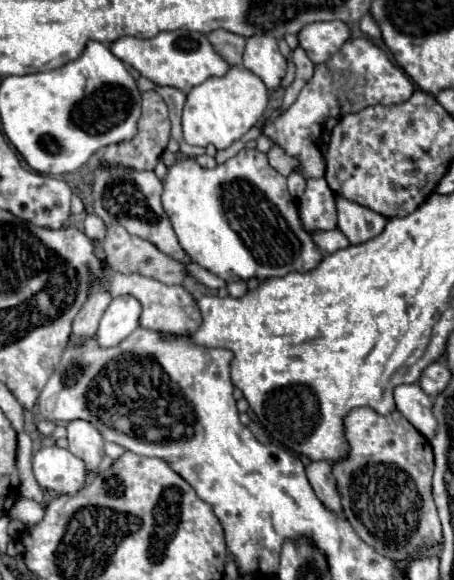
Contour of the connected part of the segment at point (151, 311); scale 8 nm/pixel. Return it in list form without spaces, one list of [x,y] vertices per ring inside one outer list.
[[[108,267],[108,293],[114,297],[120,295],[132,295],[140,301],[142,305],[142,315],[140,315],[140,327],[152,329],[152,331],[162,331],[162,333],[192,333],[200,327],[202,317],[196,307],[194,297],[182,287],[182,285],[164,285],[160,281],[130,273],[124,275],[120,271],[114,271]]]

